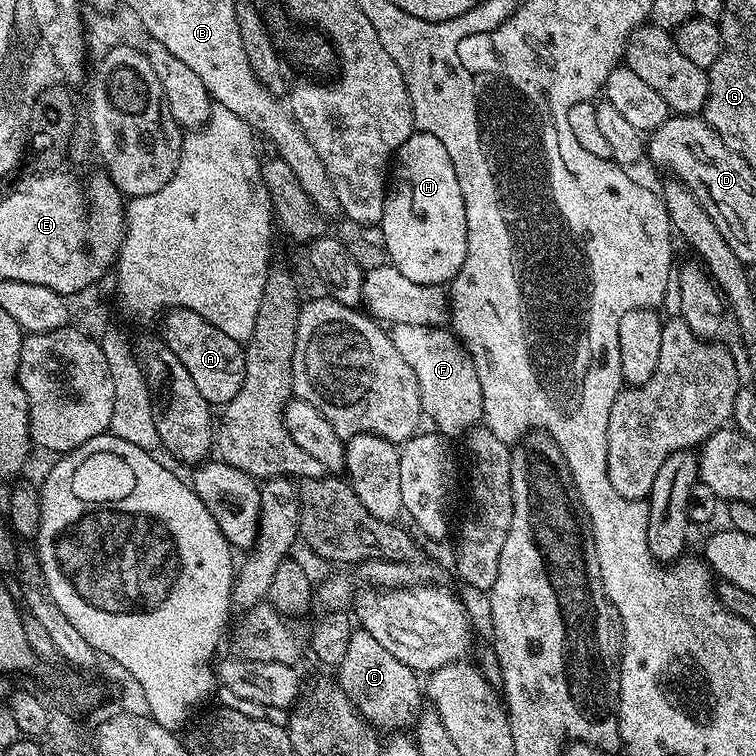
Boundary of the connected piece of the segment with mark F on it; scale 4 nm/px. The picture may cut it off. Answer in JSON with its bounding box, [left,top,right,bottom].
[390,324,484,438]

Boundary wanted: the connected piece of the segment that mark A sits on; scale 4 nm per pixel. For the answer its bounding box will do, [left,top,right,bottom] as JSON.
[162,308,244,406]

